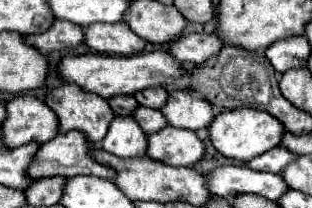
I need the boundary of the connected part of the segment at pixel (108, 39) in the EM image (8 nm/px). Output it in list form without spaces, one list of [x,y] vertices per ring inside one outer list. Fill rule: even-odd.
[[[101,23],[85,27],[85,45],[93,51],[109,55],[137,55],[145,49],[147,41],[141,39],[127,23]]]

